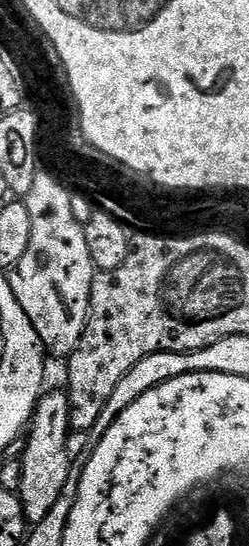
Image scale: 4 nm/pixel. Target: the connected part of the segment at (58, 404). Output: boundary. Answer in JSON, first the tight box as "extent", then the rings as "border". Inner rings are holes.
{"extent":[17,389,73,524],"border":[[[48,389],[40,398],[31,425],[25,434],[21,468],[21,488],[17,492],[23,503],[23,517],[34,524],[45,520],[69,480],[73,455],[71,455],[71,404],[66,389]]]}

